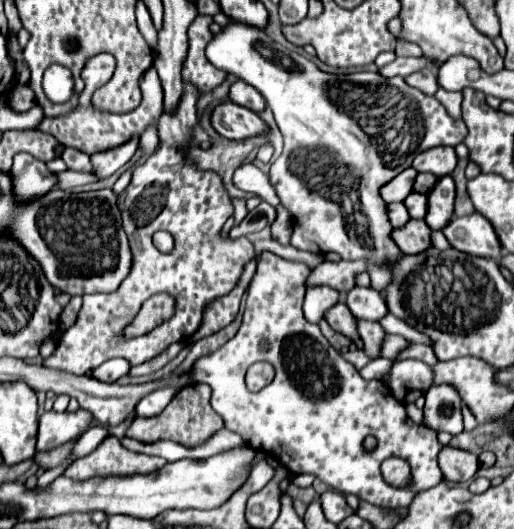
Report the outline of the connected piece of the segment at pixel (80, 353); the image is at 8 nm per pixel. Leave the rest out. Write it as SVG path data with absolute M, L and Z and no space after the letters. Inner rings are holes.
M186 84L184 88L180 108L176 108L174 114L164 114L160 118L158 150L134 170L130 186L118 194L122 224L128 238L132 238L132 272L116 292L82 296L84 304L76 324L62 334L54 354L44 360L44 366L48 368L84 374L118 356L132 362L132 366L150 360L172 342L192 336L200 326L204 306L236 288L244 272L244 264L256 256L250 240L222 240L218 236L222 224L232 216L234 206L222 178L212 170L200 170L188 156L194 126L198 124L198 92L192 84ZM156 230L168 230L176 238L176 246L170 254L158 252L152 244L152 234ZM160 292L174 298L174 316L145 335L134 338L124 336L124 328L140 312L144 300Z

